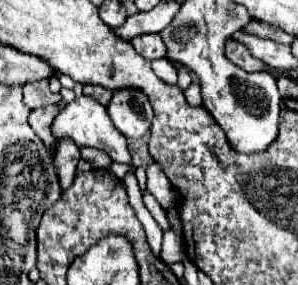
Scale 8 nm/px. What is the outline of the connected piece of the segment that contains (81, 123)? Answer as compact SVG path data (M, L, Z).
M86 95L82 97L76 97L72 103L66 105L66 109L62 109L58 113L58 117L54 119L52 123L52 131L54 131L54 137L60 139L60 137L72 137L76 141L78 147L96 147L96 149L104 149L112 161L116 163L124 163L124 165L132 165L132 155L128 151L128 145L126 145L126 139L118 133L118 129L110 123L110 117L106 115L106 107L100 105L96 99L90 99Z

